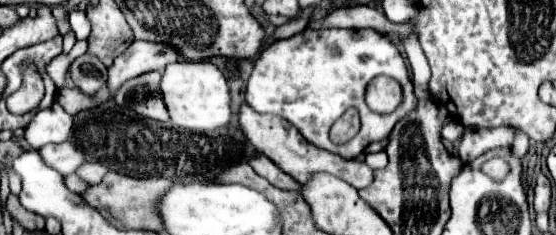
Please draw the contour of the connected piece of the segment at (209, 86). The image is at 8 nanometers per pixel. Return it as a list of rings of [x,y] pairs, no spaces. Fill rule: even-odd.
[[[179,61],[163,71],[161,81],[163,101],[169,109],[171,121],[189,131],[217,131],[231,121],[231,91],[223,73],[209,61]]]

